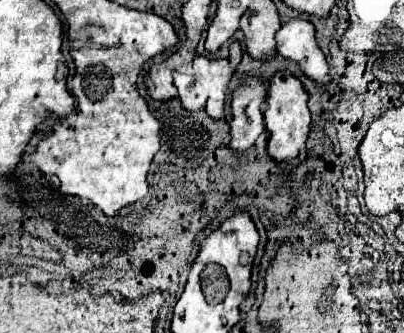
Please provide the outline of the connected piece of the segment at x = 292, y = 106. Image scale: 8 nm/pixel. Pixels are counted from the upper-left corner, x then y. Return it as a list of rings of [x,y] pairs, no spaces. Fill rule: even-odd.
[[[277,71],[269,85],[269,97],[267,97],[267,109],[265,109],[265,127],[267,127],[267,151],[275,161],[287,161],[289,169],[293,169],[297,163],[301,163],[307,155],[305,141],[309,135],[311,125],[311,113],[307,109],[307,91],[303,89],[301,81],[291,75],[291,71]]]

